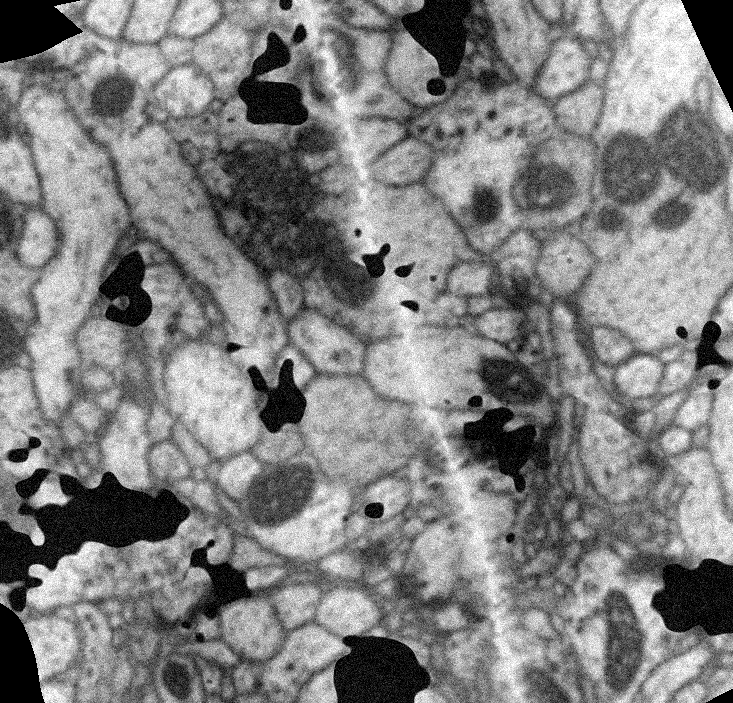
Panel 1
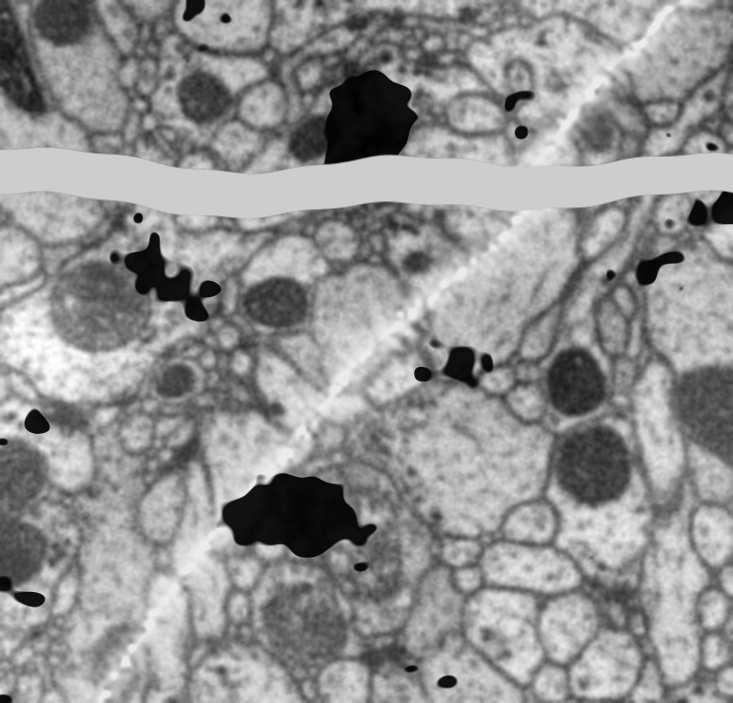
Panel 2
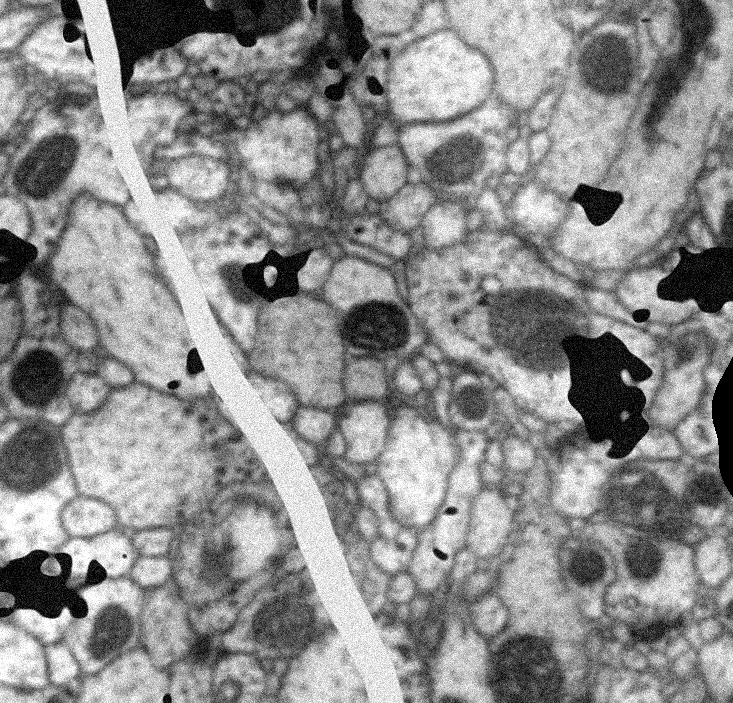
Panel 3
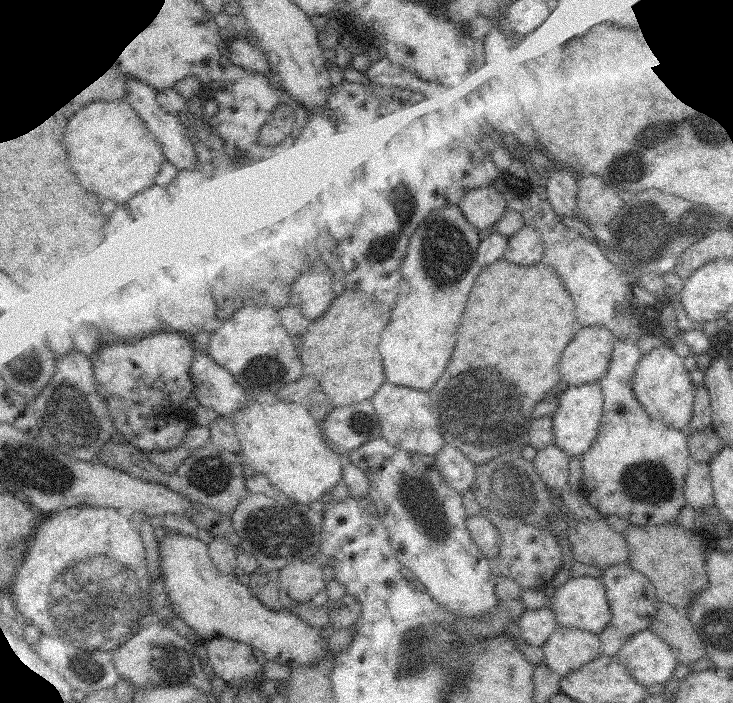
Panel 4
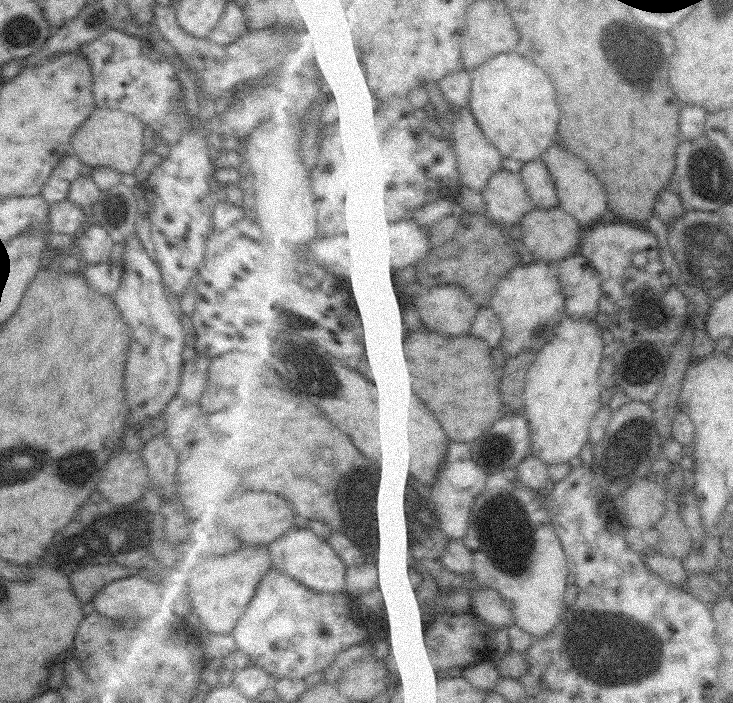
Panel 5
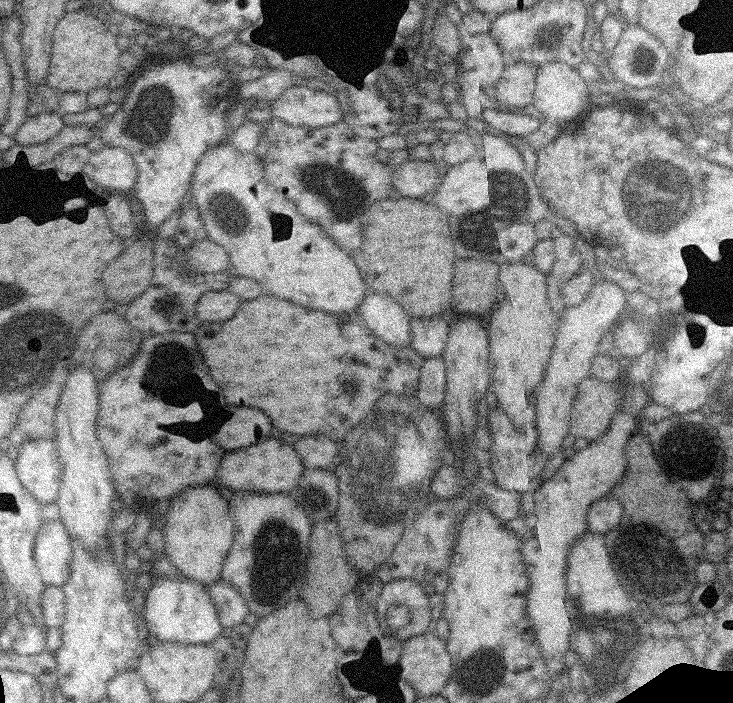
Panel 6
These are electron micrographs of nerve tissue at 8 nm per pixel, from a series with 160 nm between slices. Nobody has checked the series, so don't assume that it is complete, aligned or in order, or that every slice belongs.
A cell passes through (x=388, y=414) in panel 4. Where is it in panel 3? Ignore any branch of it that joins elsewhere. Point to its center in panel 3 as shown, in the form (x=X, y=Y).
(x=273, y=398)

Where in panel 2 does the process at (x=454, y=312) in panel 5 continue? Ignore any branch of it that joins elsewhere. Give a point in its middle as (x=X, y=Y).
(x=339, y=241)

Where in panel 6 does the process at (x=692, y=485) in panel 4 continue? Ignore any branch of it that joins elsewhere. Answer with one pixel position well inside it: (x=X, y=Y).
(x=232, y=609)

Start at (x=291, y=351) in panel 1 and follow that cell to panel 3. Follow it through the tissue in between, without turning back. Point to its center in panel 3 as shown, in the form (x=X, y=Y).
(x=313, y=423)

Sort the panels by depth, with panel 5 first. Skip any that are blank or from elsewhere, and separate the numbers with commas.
5, 4, 1, 6, 3, 2

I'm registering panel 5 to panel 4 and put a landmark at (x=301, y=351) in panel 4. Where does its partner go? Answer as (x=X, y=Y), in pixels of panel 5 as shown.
(x=492, y=343)

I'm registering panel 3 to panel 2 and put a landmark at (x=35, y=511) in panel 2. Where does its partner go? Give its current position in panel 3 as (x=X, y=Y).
(x=612, y=525)

